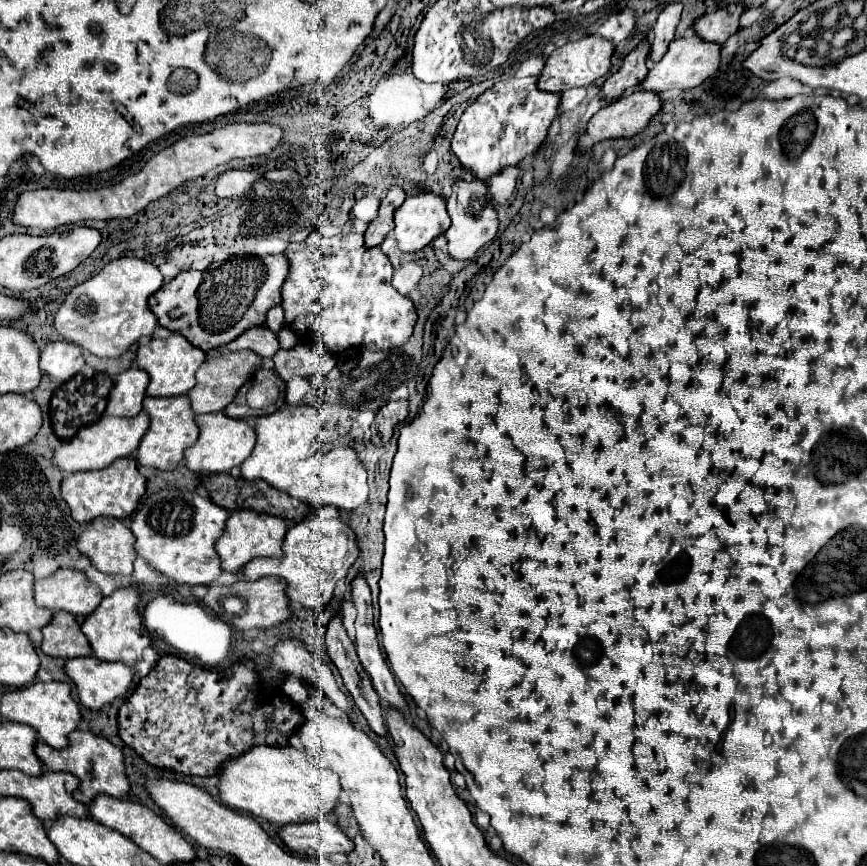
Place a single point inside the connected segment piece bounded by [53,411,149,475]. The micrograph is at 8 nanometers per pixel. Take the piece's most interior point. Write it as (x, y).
(95, 447)

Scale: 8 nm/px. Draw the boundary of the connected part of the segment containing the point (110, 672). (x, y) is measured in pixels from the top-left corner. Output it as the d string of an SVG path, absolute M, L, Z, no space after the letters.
M95 655L69 659L67 675L75 681L79 699L89 709L101 709L125 695L133 683L133 669L119 661L99 661Z

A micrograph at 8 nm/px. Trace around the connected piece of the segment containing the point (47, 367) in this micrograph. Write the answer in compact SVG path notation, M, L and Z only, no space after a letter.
M69 341L49 343L41 353L41 371L63 383L81 373L83 365L85 359L81 349Z

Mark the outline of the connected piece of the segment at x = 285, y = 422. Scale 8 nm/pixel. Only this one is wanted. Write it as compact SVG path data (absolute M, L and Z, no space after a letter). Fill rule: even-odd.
M311 405L283 407L283 409L267 415L267 417L259 417L257 427L255 427L255 431L257 431L255 449L241 465L243 477L249 481L263 479L263 481L271 483L275 489L287 491L289 489L287 479L289 479L291 465L295 461L309 457L309 447L315 441L319 429L321 429L321 417L319 417L317 409Z

